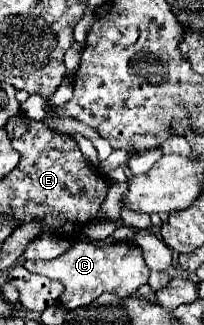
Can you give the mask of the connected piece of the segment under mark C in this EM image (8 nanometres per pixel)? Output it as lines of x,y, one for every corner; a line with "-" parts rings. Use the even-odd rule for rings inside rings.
77,241
73,243
63,255
51,259
51,261
25,261
25,269
51,277
59,283
63,283
65,291
59,299
59,303
65,309
77,309
83,307
91,301
95,301
103,293
115,293
119,297
131,297
135,291
147,283
149,277
149,267
145,265
143,251
131,241
121,241
121,243
111,243
111,245
97,245
89,241

